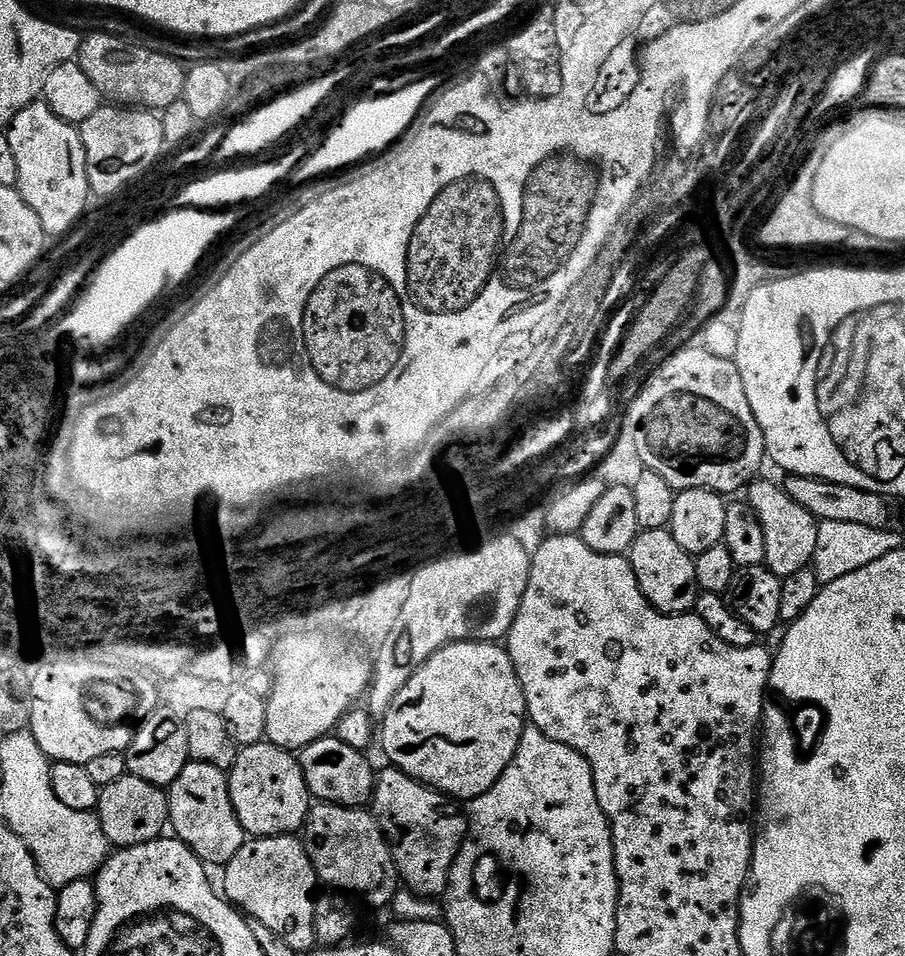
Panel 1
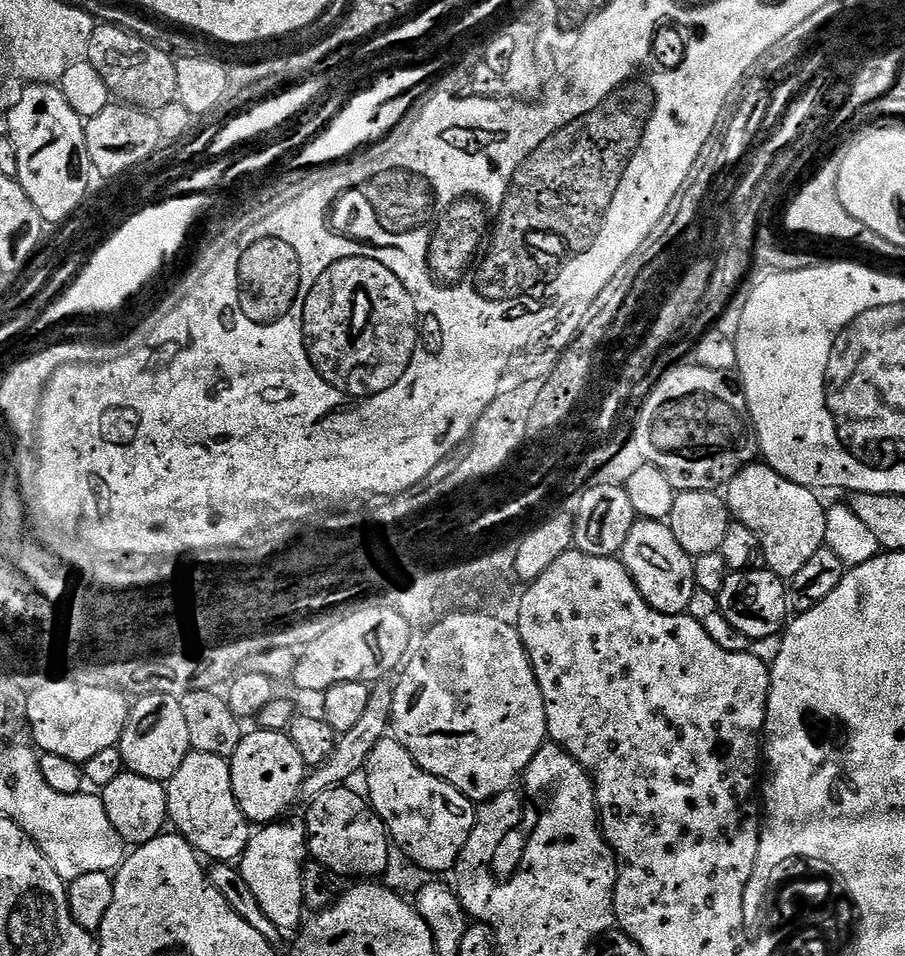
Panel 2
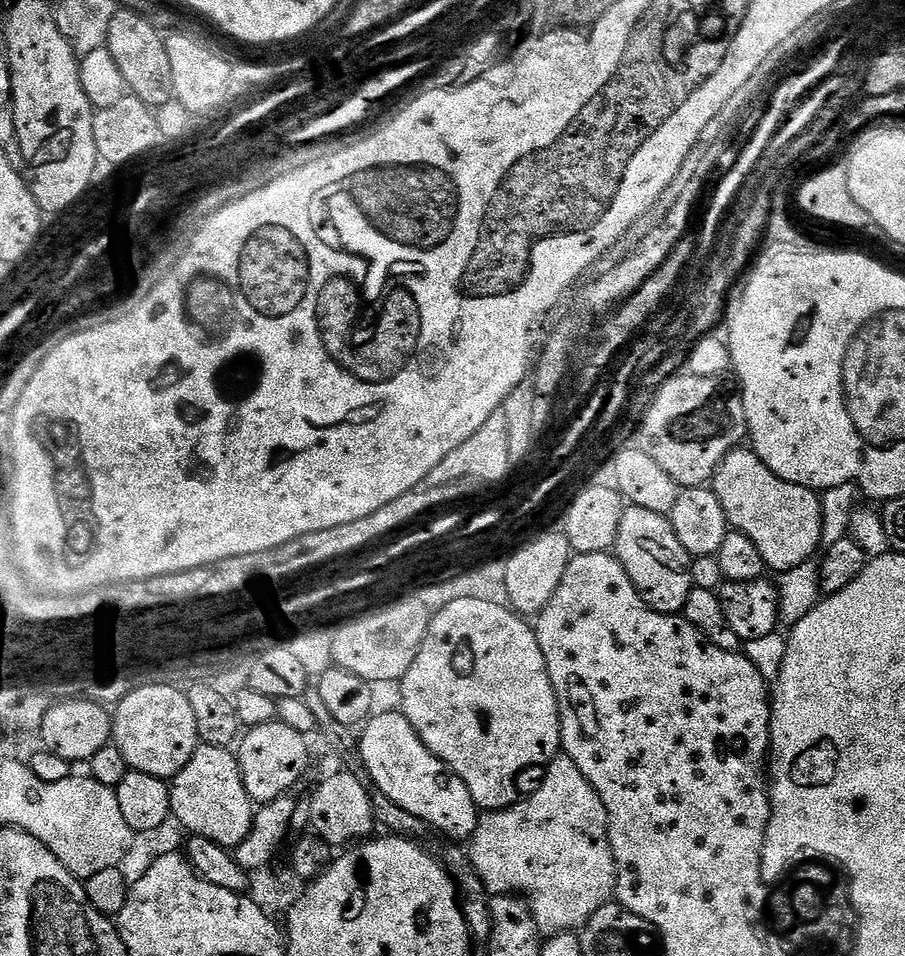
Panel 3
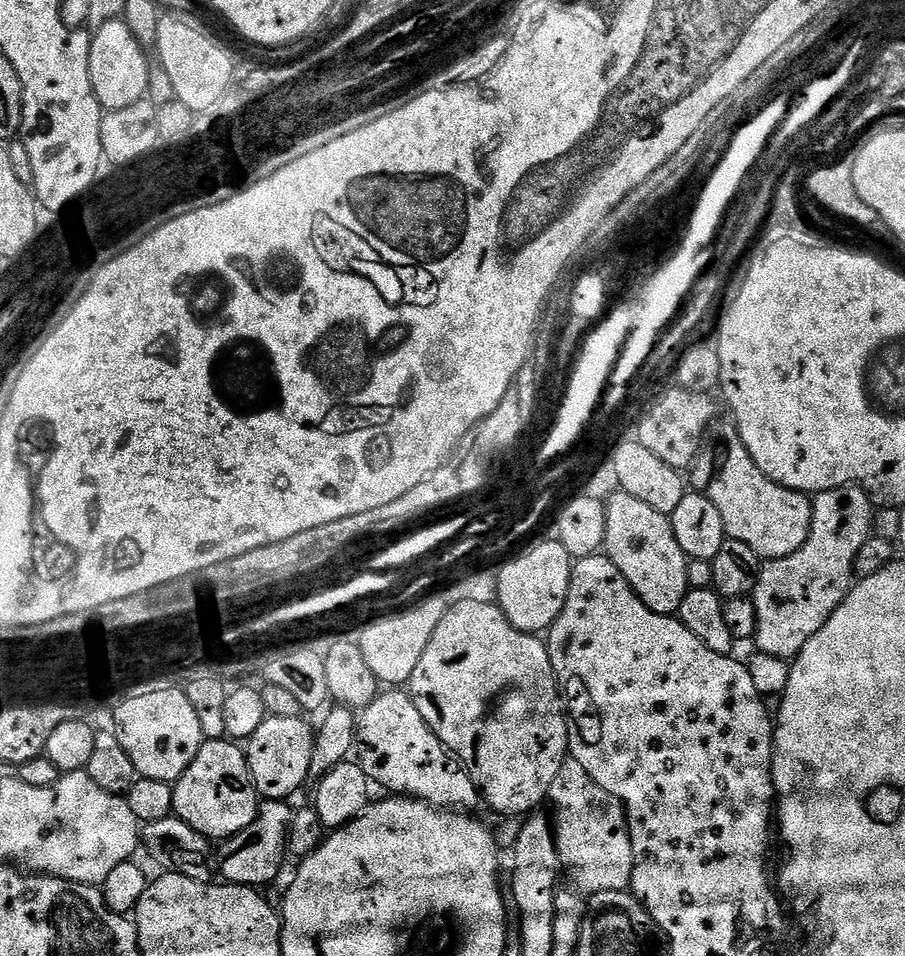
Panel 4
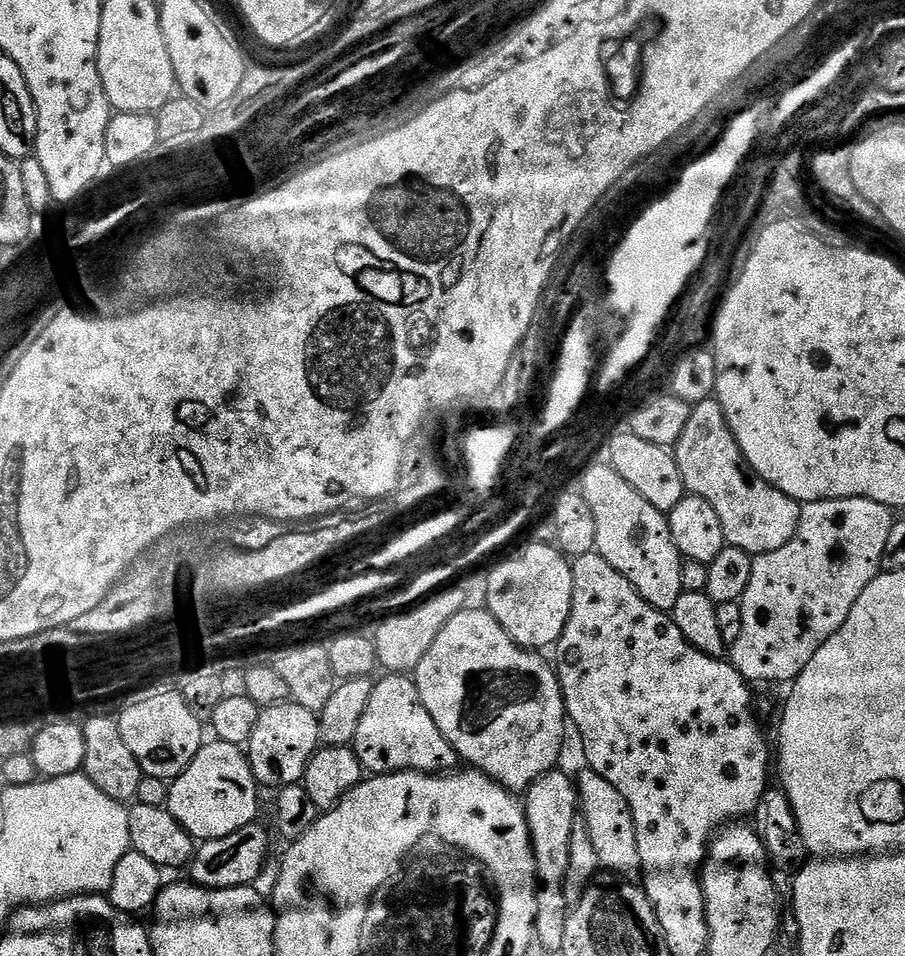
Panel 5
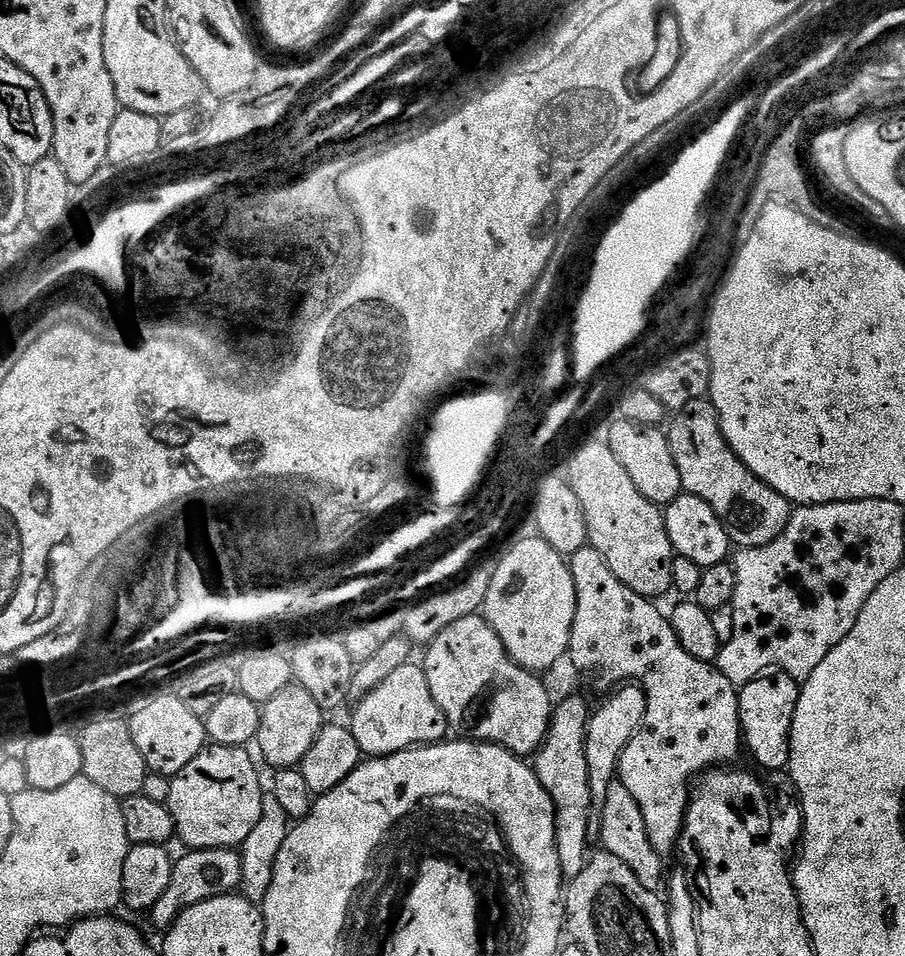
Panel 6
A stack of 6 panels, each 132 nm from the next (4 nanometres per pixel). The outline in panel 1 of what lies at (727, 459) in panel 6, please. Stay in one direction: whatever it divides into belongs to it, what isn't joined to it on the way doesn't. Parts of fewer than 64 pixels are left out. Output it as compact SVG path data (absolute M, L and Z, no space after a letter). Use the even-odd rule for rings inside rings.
M757 479L747 489L746 500L762 522L762 534L766 534L767 568L781 578L798 574L798 570L811 565L814 546L818 546L820 525L816 517L810 514L810 510L806 510L793 496L786 494L779 483L764 479Z

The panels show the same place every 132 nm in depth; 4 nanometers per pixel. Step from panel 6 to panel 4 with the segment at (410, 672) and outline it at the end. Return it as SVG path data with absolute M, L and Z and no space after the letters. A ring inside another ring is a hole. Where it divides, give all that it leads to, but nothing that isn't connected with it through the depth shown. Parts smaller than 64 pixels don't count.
M384 690L370 702L358 716L358 762L364 768L369 781L373 785L381 784L392 794L407 796L414 800L422 800L433 808L445 810L476 810L482 801L476 784L470 778L463 764L448 751L448 747L439 740L426 726L426 718L418 714L418 706L414 706L411 695L404 690Z

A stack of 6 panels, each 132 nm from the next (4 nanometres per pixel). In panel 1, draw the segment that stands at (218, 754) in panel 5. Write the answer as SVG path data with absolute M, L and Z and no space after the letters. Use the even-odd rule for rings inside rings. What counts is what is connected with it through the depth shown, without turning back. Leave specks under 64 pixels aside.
M190 762L167 789L166 795L170 828L176 831L173 832L175 839L185 844L205 865L227 866L234 854L242 850L246 833L232 805L225 772L209 764Z

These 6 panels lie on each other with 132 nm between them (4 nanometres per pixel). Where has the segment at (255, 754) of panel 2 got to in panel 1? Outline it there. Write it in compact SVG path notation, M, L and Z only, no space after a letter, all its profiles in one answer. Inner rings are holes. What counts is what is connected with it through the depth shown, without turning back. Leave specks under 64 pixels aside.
M267 742L241 747L227 777L238 822L249 837L287 836L303 829L308 819L310 797L300 761L289 749Z

